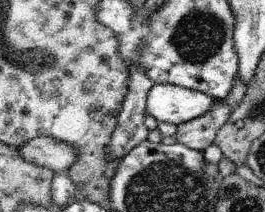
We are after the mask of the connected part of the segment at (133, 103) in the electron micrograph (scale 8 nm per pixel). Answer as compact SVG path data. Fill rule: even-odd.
M129 64L128 90L119 118L117 128L109 140L109 160L121 160L134 146L141 144L149 134L145 126L145 104L147 94L155 86L149 76L139 70L139 66Z

